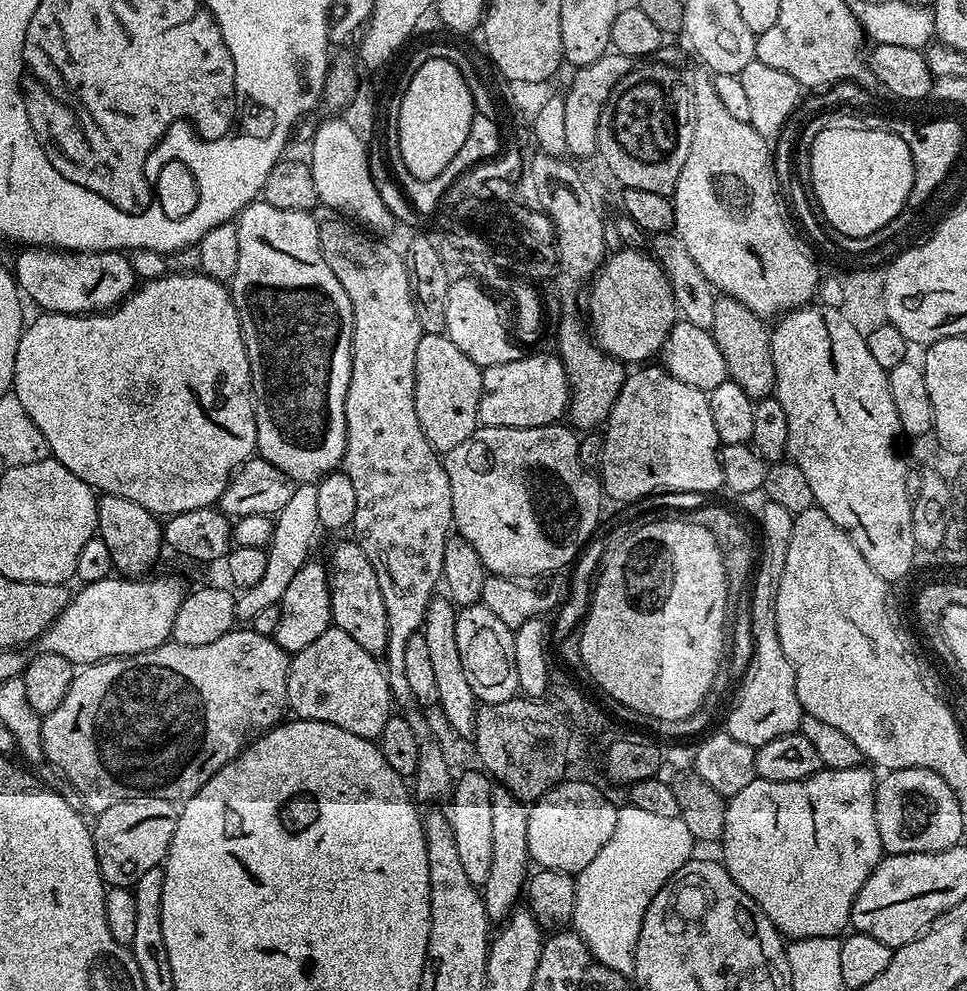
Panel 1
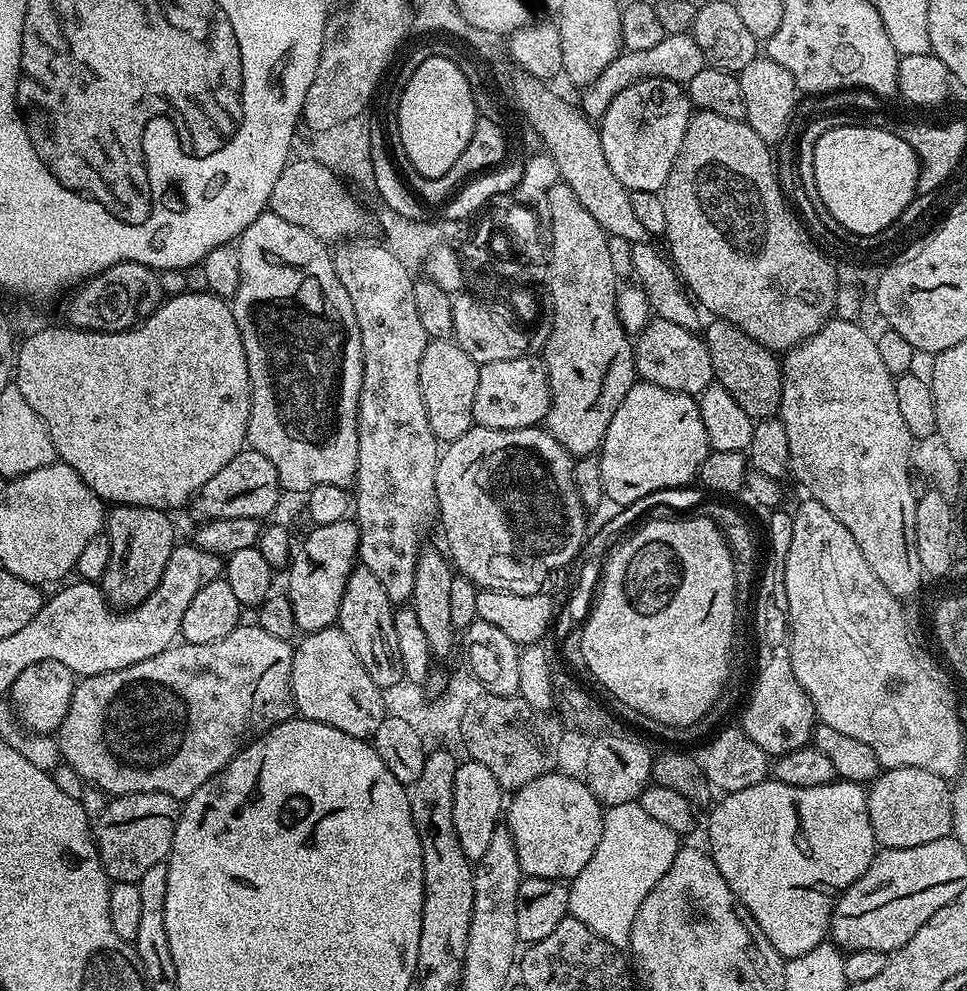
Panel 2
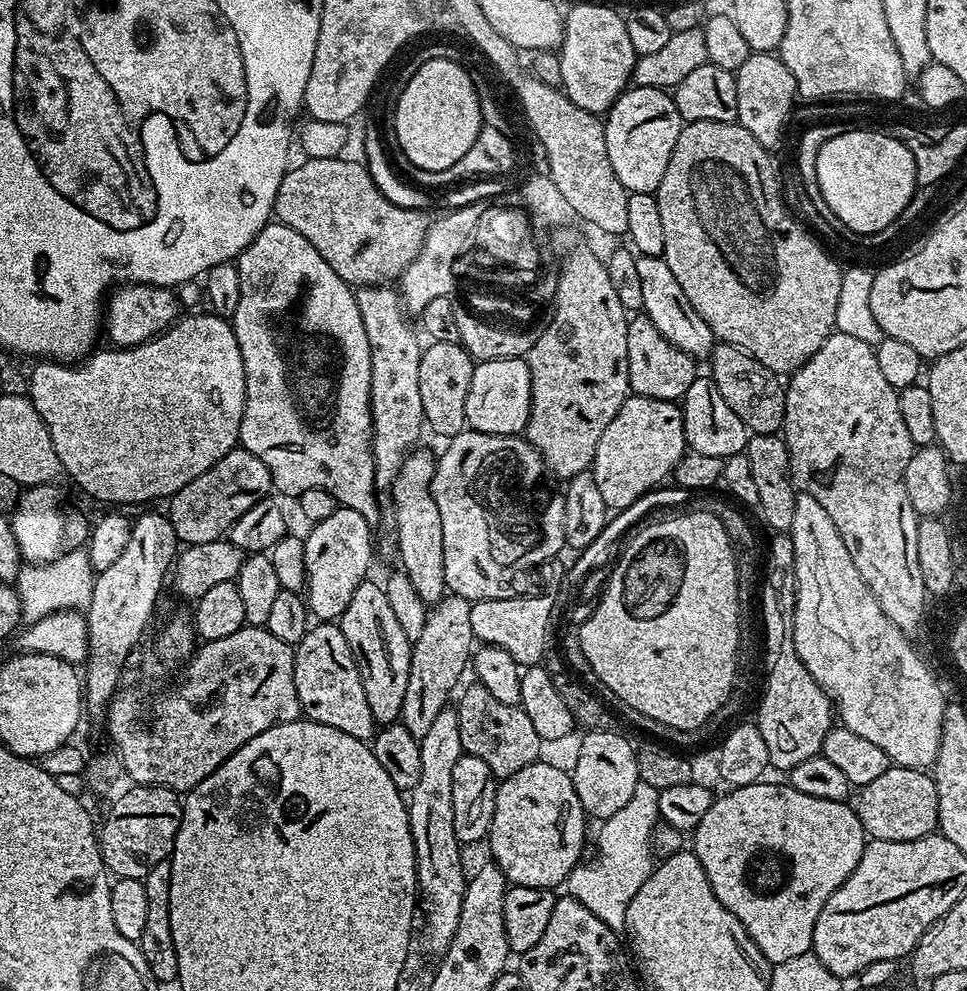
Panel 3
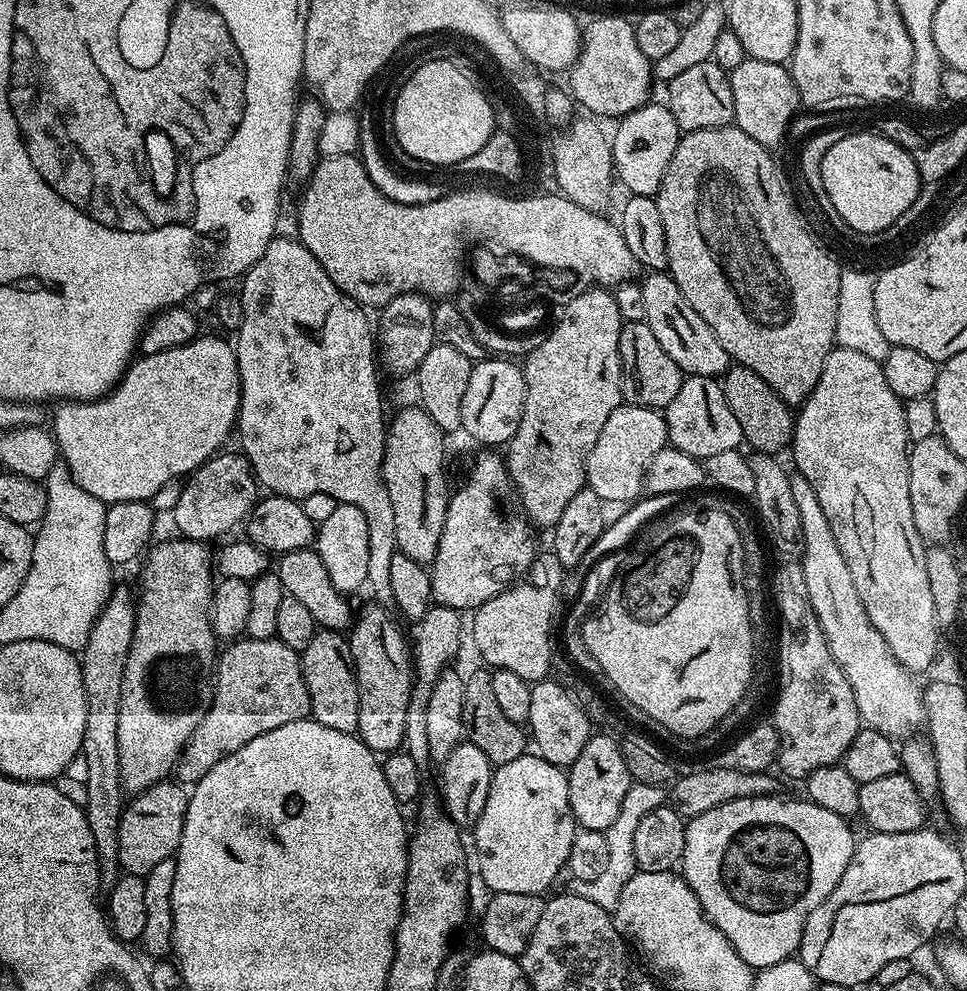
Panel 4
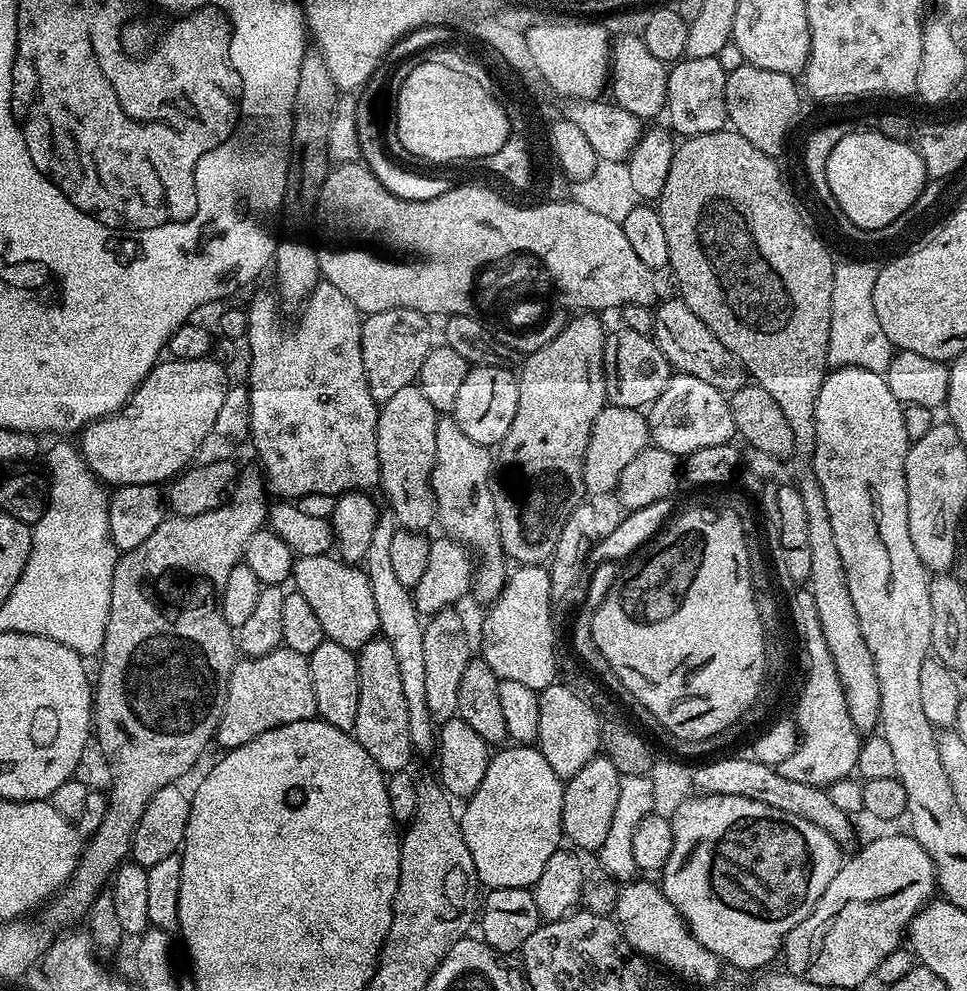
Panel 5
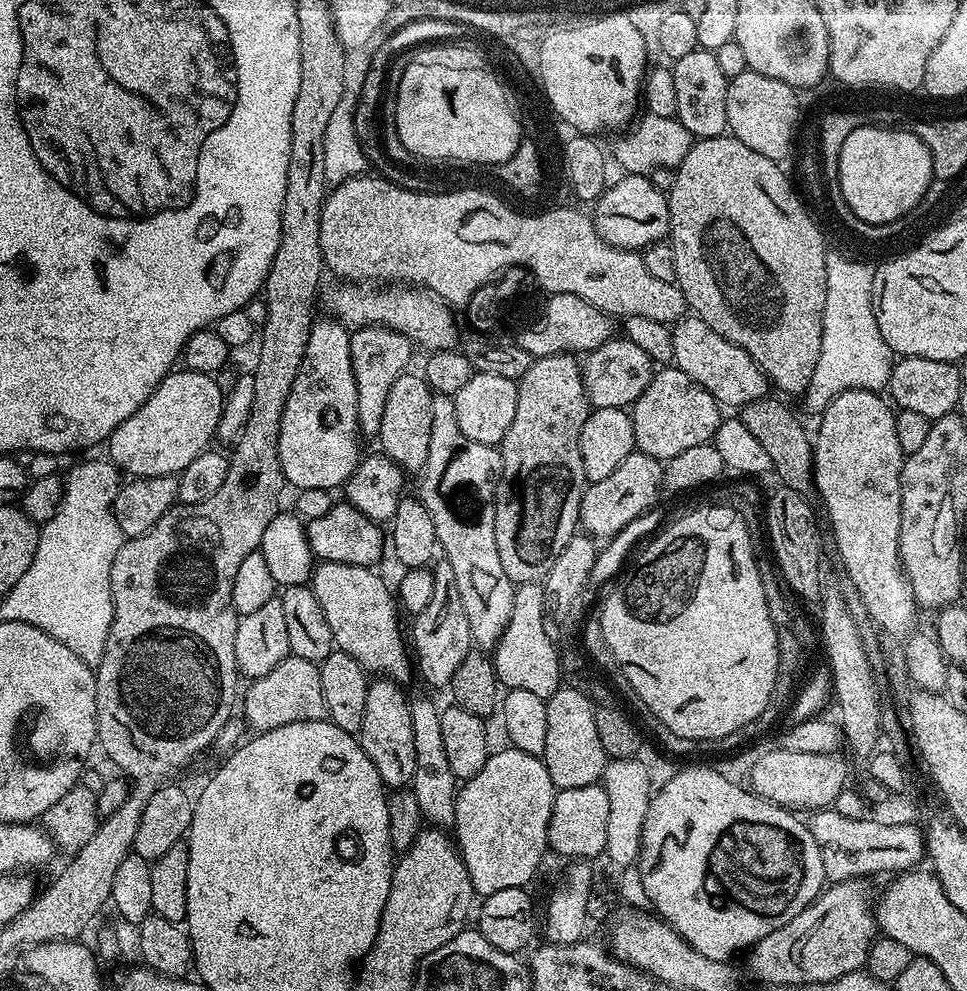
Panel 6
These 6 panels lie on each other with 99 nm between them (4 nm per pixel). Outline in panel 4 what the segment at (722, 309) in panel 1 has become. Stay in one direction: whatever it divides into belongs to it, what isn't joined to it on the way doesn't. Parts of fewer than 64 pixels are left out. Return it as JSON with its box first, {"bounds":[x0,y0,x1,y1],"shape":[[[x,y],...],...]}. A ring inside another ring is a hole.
{"bounds":[721,365,795,455],"shape":[[[731,365],[721,379],[721,388],[726,394],[727,405],[742,427],[745,443],[751,445],[753,451],[777,455],[791,445],[795,424],[793,411],[749,367]]]}

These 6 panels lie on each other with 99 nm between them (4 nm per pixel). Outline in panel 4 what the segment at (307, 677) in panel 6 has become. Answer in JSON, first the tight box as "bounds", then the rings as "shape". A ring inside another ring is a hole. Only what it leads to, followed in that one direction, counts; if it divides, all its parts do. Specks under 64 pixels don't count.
{"bounds":[175,638,312,786],"shape":[[[237,638],[225,648],[228,649],[219,653],[214,665],[214,687],[208,710],[176,761],[175,775],[185,786],[195,786],[222,758],[246,746],[250,738],[258,738],[266,730],[278,730],[286,722],[309,719],[312,711],[300,658],[293,648],[275,638]]]}

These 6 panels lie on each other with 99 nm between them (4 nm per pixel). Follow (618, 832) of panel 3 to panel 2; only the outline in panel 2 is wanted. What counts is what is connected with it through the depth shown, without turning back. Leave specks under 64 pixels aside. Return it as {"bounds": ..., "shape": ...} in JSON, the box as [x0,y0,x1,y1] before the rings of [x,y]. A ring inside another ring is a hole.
{"bounds":[569,802,681,950],"shape":[[[638,802],[607,809],[602,822],[602,838],[598,838],[598,850],[590,854],[590,862],[586,862],[570,882],[569,913],[578,918],[578,922],[586,922],[598,938],[621,950],[627,949],[638,906],[642,906],[646,894],[658,886],[658,878],[670,870],[670,862],[674,862],[681,846],[678,833],[646,814]]]}

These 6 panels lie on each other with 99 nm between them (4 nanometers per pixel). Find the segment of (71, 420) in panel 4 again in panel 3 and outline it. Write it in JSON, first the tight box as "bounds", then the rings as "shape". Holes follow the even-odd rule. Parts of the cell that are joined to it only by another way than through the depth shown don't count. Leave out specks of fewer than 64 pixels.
{"bounds":[26,310,246,506],"shape":[[[208,310],[201,311],[199,314],[184,314],[167,332],[147,340],[145,344],[139,344],[133,348],[107,347],[93,351],[79,362],[37,363],[28,377],[26,396],[32,401],[34,410],[41,415],[42,422],[46,424],[55,453],[58,454],[67,478],[69,476],[86,495],[108,504],[104,506],[144,504],[147,500],[162,499],[163,501],[165,498],[171,498],[178,490],[182,490],[186,482],[194,482],[198,474],[206,474],[206,470],[210,470],[210,466],[214,466],[218,458],[230,454],[230,450],[239,445],[242,410],[246,406],[246,370],[242,366],[242,350],[238,350],[238,338],[234,334],[231,323],[225,317],[217,316]]]}

